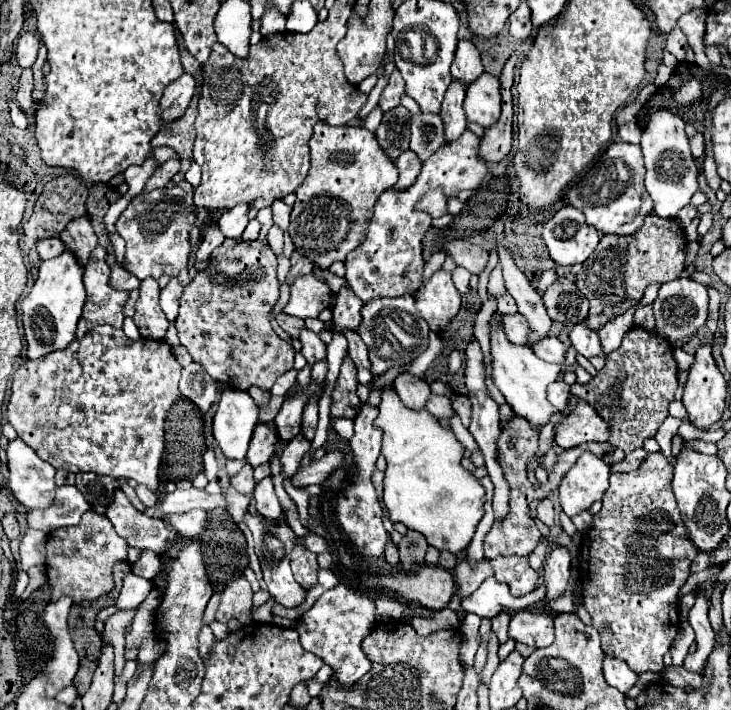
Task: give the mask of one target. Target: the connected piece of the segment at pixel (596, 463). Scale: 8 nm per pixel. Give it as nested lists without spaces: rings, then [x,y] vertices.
[[[582,453],[578,461],[568,469],[560,483],[560,505],[568,517],[590,509],[594,501],[602,499],[608,489],[610,465],[594,453]]]

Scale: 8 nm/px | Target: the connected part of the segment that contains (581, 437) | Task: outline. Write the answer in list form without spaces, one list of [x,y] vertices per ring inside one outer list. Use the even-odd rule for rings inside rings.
[[[578,399],[574,411],[556,427],[556,445],[560,449],[572,449],[588,441],[608,441],[608,435],[608,423],[594,411],[594,407]]]

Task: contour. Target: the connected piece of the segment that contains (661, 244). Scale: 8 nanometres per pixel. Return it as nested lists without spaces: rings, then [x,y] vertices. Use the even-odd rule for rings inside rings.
[[[658,215],[646,217],[642,229],[630,237],[602,235],[594,253],[582,263],[582,269],[576,273],[576,287],[590,299],[590,313],[586,325],[598,331],[610,319],[626,313],[634,307],[648,285],[666,283],[680,277],[684,271],[686,257],[686,233],[678,219],[662,219]]]

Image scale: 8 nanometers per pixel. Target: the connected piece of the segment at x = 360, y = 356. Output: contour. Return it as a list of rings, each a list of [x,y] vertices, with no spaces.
[[[356,331],[354,333],[344,333],[344,337],[348,339],[348,353],[358,367],[358,381],[362,385],[368,385],[372,381],[372,373],[370,373],[370,359],[368,359],[366,343],[360,339],[360,335]]]

